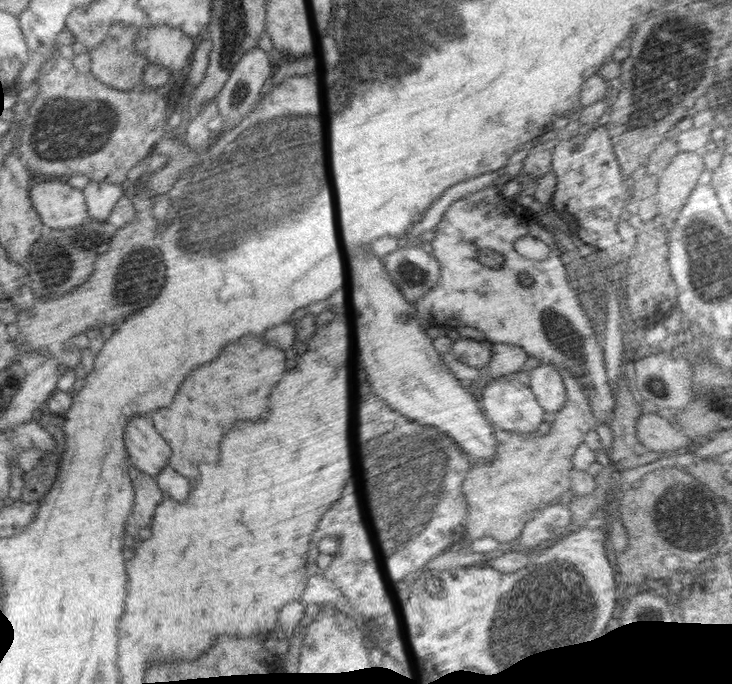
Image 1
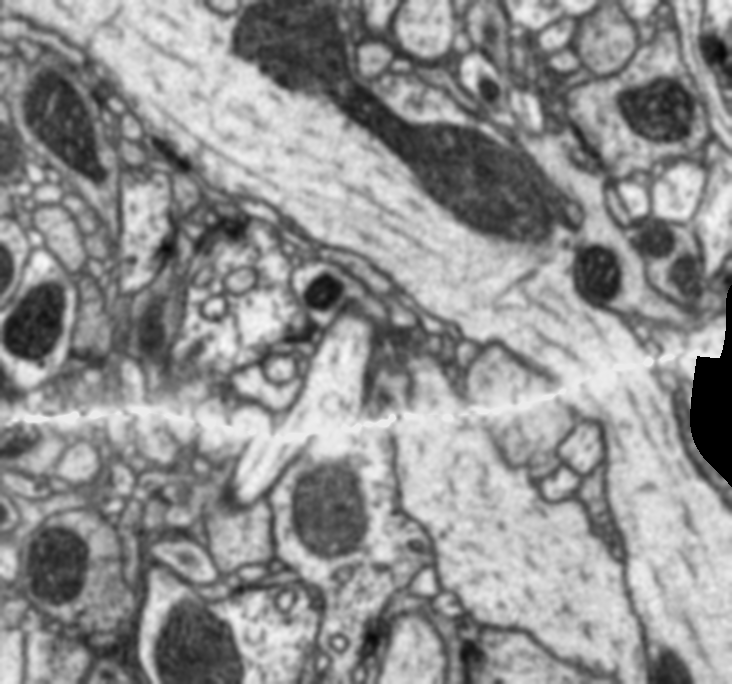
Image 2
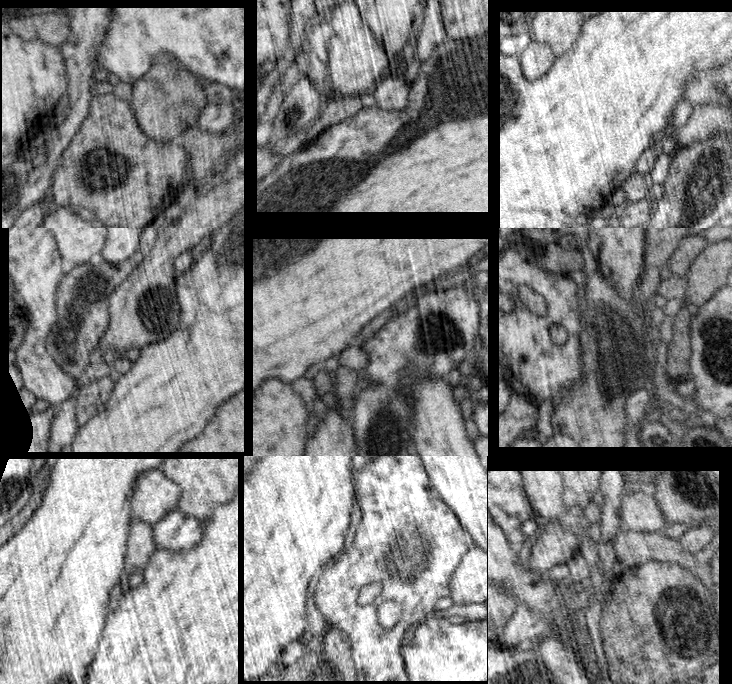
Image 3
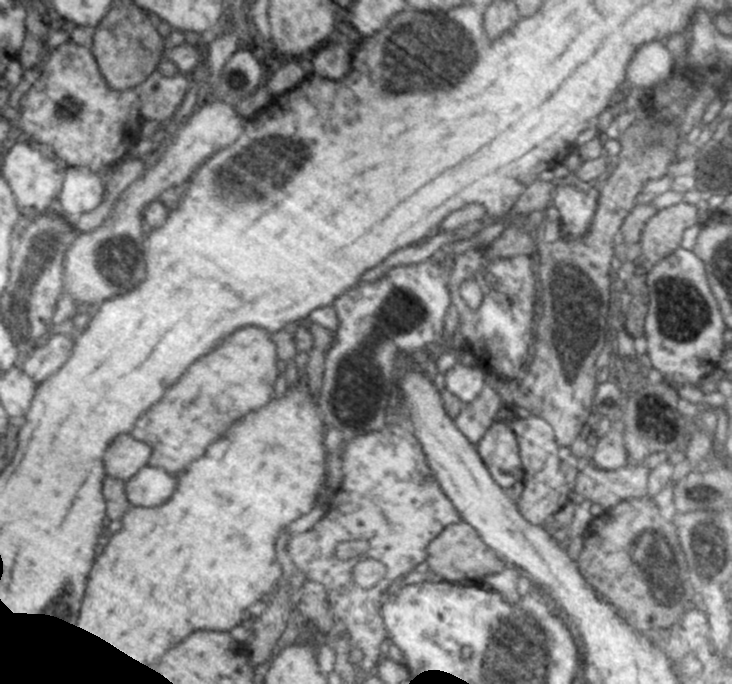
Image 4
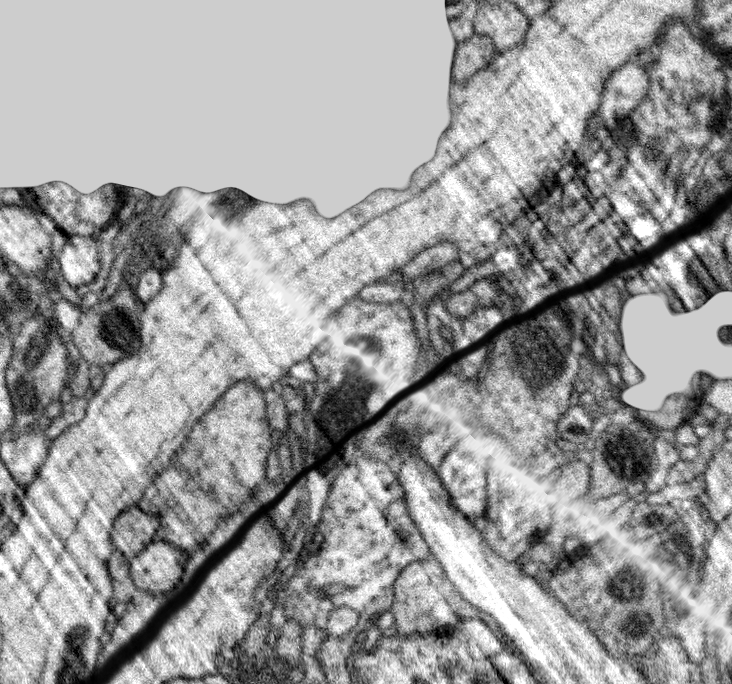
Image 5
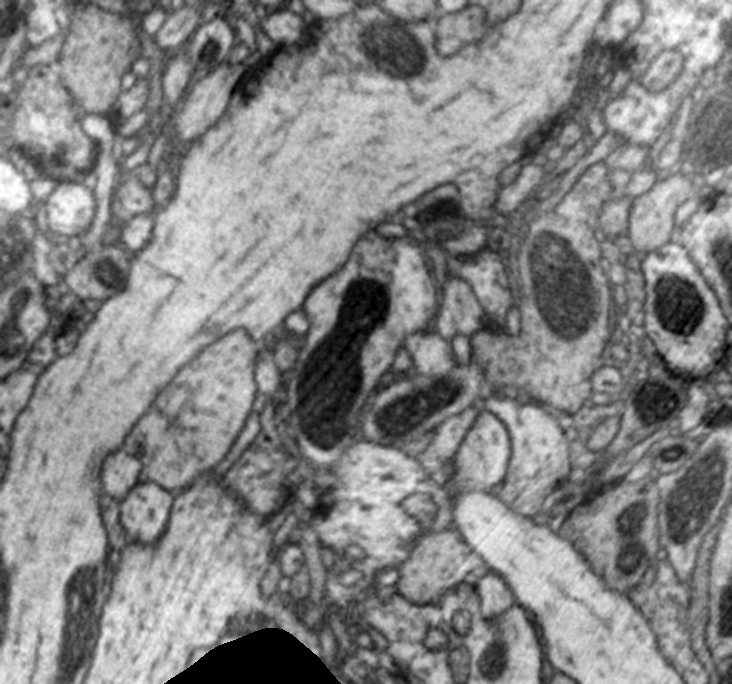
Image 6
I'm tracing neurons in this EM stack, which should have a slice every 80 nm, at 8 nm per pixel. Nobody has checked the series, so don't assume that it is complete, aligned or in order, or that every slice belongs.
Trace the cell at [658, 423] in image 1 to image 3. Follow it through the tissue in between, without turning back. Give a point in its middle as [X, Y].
[641, 512]

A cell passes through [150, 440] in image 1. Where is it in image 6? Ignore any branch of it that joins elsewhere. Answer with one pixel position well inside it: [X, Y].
[118, 474]

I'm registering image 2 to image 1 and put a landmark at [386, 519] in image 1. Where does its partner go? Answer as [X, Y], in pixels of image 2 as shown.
[329, 528]

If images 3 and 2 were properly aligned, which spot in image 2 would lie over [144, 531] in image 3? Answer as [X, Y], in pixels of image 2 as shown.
[589, 485]

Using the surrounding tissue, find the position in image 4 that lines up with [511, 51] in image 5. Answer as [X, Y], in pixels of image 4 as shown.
[535, 21]

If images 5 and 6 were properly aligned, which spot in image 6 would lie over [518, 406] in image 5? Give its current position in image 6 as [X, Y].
[557, 370]

